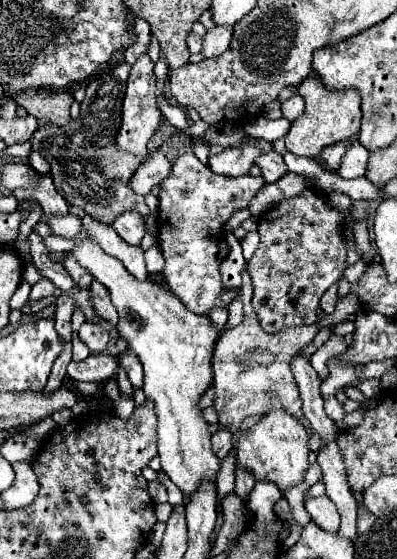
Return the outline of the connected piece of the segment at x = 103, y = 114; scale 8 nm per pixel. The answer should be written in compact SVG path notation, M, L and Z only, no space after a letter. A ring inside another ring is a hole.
M127 62L99 72L87 86L87 96L81 102L81 116L73 118L69 126L45 126L31 138L37 150L49 164L57 192L75 206L81 206L95 220L111 224L127 210L137 210L143 218L151 214L145 198L129 188L137 166L147 156L135 156L117 150L117 130L121 128L121 102L131 66Z

